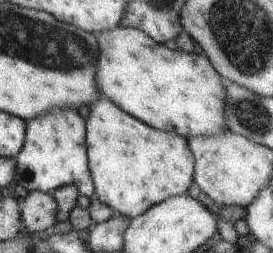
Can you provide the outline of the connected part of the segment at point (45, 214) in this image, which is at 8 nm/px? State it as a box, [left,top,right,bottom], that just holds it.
[21,191,58,236]

